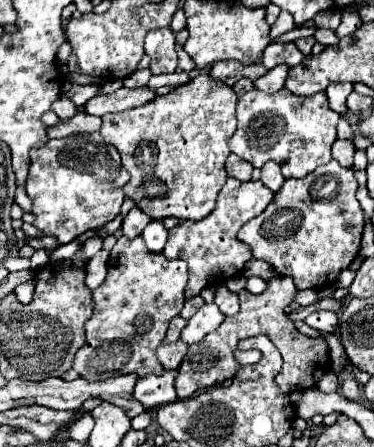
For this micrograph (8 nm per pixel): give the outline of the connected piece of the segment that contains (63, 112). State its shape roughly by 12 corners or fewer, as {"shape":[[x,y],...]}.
{"shape":[[68,97],[52,103],[52,111],[64,119],[72,119],[78,107]]}

